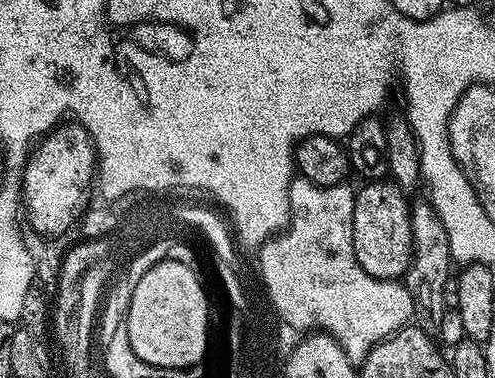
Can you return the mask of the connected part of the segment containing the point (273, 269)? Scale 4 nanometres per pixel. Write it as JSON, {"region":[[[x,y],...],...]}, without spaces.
{"region":[[[301,175],[295,176],[291,180],[290,186],[294,188],[294,194],[291,201],[291,207],[296,209],[294,214],[294,229],[282,237],[279,241],[274,241],[273,245],[267,245],[266,251],[263,254],[263,269],[266,273],[266,281],[269,281],[270,292],[273,293],[277,300],[278,309],[281,309],[282,314],[289,318],[291,322],[296,325],[313,325],[317,331],[327,331],[331,336],[337,338],[342,344],[342,349],[345,350],[347,357],[351,359],[364,359],[372,351],[372,347],[376,347],[383,339],[389,337],[391,333],[395,333],[397,329],[403,328],[413,318],[413,299],[410,297],[409,291],[401,280],[397,281],[381,281],[376,279],[364,271],[364,267],[355,264],[353,270],[358,276],[358,298],[355,299],[354,305],[358,310],[350,309],[350,263],[352,267],[352,250],[354,247],[354,198],[356,196],[355,190],[349,189],[349,184],[343,183],[341,185],[333,185],[332,187],[320,187],[314,185],[308,179],[304,179]]]}

